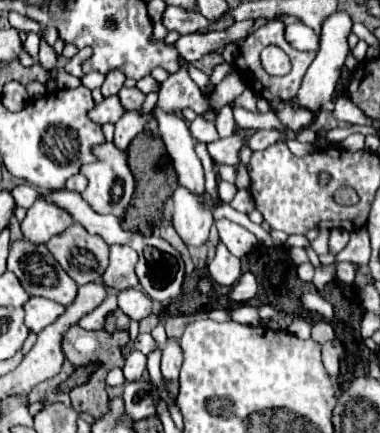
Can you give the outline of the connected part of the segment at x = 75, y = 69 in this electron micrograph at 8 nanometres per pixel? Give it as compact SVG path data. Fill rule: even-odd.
M85 47L84 49L79 50L79 52L65 66L66 71L76 77L83 77L84 73L82 71L81 65L91 55L92 48L90 47Z

